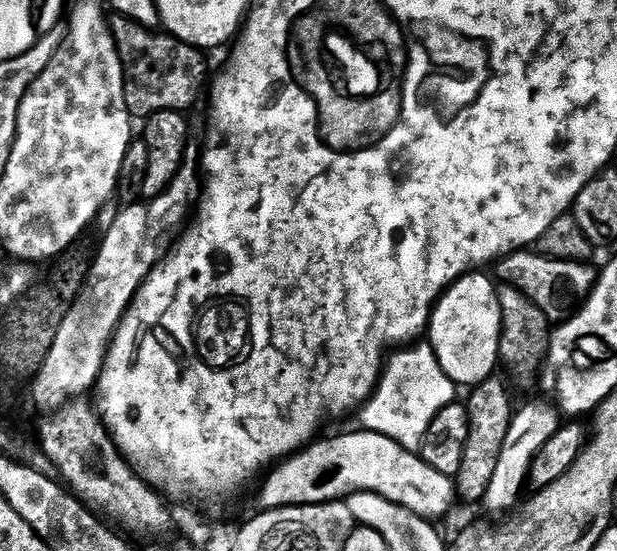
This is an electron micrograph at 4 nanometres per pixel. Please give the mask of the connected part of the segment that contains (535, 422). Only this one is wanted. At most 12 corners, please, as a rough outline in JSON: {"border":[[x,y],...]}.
{"border":[[552,404],[516,410],[484,508],[522,504],[533,461],[559,428]]}

